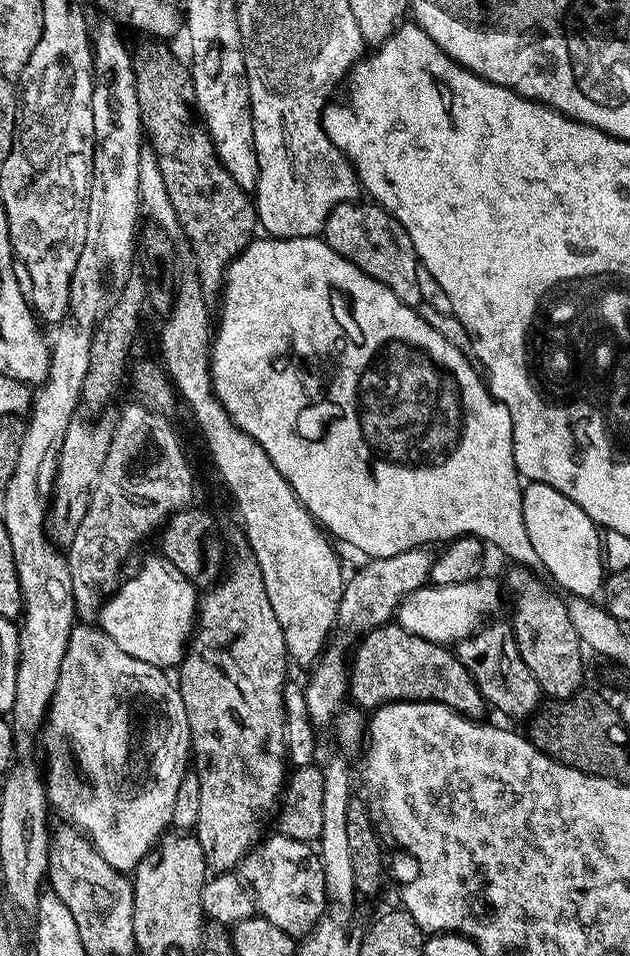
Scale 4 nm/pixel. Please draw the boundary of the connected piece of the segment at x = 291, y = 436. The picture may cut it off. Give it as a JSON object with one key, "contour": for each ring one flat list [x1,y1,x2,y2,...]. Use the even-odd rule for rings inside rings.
{"contour":[[320,236,263,239,253,239,251,244,246,245,232,259,228,273,224,275,220,325,215,325,210,345,212,388,228,417,266,450,270,462,274,462,282,478,288,480,288,485,295,490,313,520,337,541,345,540,350,547,365,552,368,558,390,558,417,546,439,545,458,536,478,536,489,545,504,544,505,557,509,561,515,556,528,556,532,543,522,518,524,494,522,477,516,470,512,453,510,410,493,398,477,365,457,346,448,342,434,326,424,321,413,305,402,303,391,290,382,286,382,282,358,270,354,262,342,258,342,254,333,250]]}

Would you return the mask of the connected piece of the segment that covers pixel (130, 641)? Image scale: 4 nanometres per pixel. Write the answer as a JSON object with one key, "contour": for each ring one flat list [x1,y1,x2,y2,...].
{"contour":[[163,558,146,561,144,569,133,580,126,580,105,599,98,617,99,627,115,644,122,646,130,658,138,658,138,662,146,662,155,668,175,669,184,659,188,641,194,631,194,621,198,616,197,585,187,580,173,564]]}

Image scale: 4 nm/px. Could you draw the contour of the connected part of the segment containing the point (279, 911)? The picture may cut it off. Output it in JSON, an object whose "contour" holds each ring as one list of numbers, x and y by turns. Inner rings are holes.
{"contour":[[279,834,261,839,240,861,238,872,252,893,255,911,292,937,307,936,325,915,324,904,329,903,329,898,323,862,309,841]]}

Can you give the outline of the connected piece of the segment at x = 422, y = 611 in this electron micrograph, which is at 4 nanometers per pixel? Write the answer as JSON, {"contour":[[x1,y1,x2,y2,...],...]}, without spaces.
{"contour":[[490,576,451,586,427,584,400,604,396,622,409,633,438,644,456,644,480,630,500,606,499,584]]}

